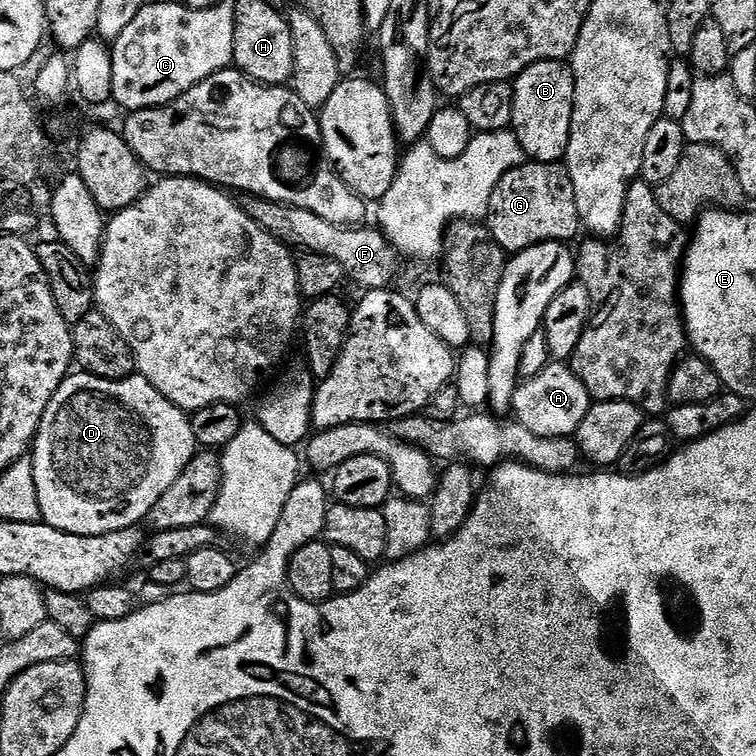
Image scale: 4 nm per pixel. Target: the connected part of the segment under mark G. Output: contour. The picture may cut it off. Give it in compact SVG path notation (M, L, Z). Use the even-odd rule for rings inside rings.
M525 162L507 172L498 182L498 186L494 186L494 194L490 194L486 227L490 230L494 242L502 246L505 254L515 254L530 246L538 246L551 240L572 242L572 239L582 232L582 225L578 214L578 202L574 202L574 182L570 182L567 167L560 162L555 164Z

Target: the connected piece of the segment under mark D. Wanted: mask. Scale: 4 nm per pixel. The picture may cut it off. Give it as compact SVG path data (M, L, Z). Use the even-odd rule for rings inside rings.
M83 370L69 374L58 386L54 398L50 398L30 449L43 523L79 536L135 528L147 521L154 502L178 482L178 474L186 470L197 451L191 419L143 376L133 374L124 380L107 380Z

